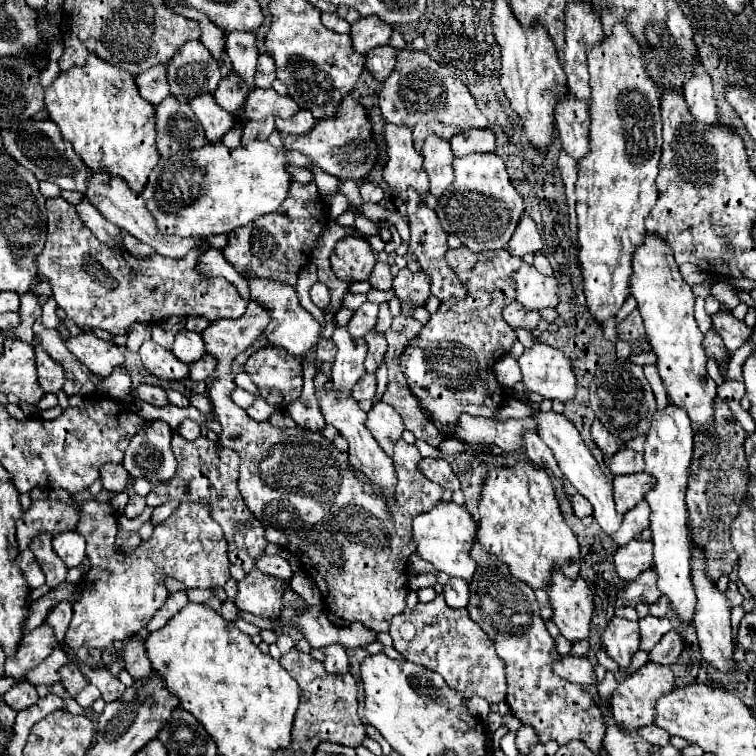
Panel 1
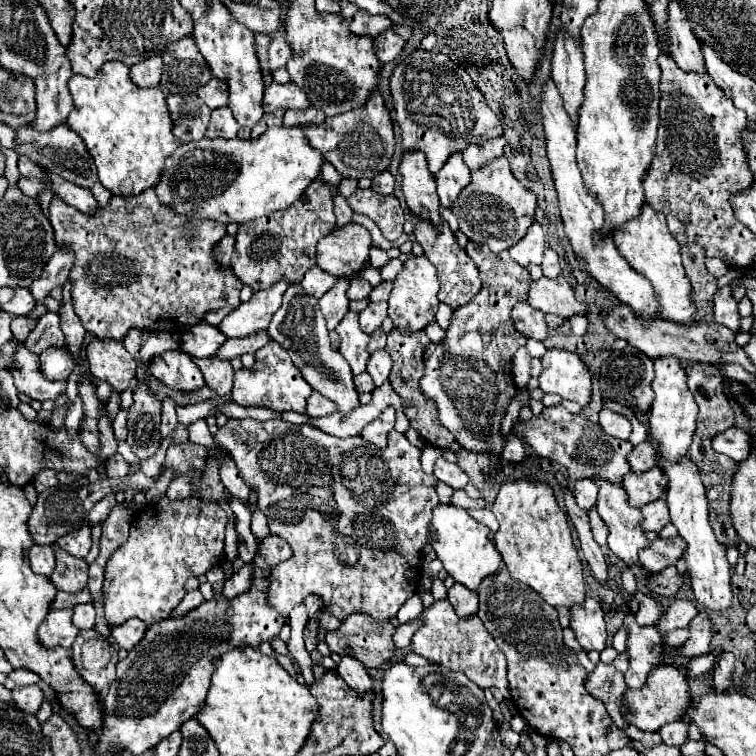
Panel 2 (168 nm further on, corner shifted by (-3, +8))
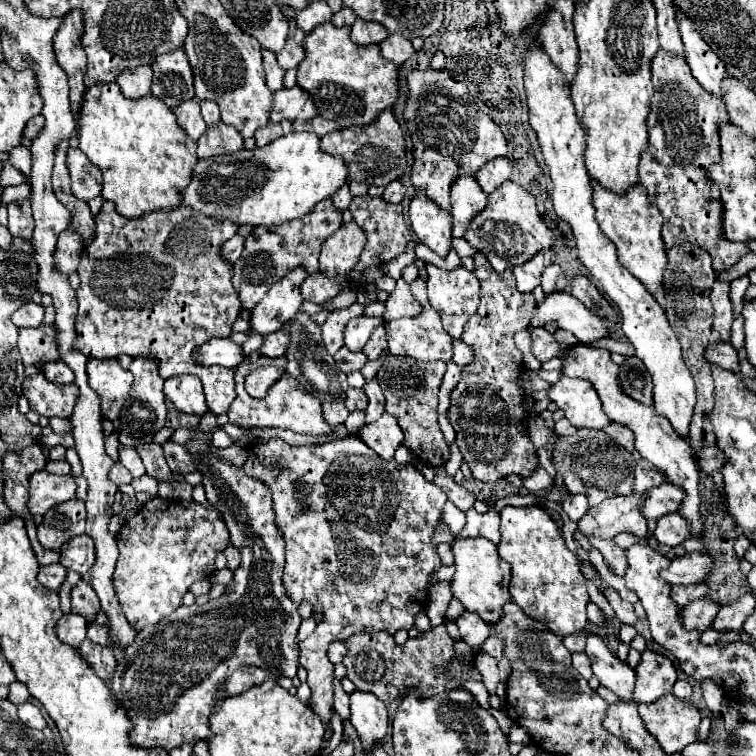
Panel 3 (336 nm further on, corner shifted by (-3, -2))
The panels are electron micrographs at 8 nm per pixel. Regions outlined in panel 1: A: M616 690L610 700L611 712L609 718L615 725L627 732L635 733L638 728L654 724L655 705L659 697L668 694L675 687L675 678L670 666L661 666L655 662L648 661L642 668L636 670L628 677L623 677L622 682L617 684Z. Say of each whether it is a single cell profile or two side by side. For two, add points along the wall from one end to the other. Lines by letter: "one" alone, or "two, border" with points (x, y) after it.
A: one

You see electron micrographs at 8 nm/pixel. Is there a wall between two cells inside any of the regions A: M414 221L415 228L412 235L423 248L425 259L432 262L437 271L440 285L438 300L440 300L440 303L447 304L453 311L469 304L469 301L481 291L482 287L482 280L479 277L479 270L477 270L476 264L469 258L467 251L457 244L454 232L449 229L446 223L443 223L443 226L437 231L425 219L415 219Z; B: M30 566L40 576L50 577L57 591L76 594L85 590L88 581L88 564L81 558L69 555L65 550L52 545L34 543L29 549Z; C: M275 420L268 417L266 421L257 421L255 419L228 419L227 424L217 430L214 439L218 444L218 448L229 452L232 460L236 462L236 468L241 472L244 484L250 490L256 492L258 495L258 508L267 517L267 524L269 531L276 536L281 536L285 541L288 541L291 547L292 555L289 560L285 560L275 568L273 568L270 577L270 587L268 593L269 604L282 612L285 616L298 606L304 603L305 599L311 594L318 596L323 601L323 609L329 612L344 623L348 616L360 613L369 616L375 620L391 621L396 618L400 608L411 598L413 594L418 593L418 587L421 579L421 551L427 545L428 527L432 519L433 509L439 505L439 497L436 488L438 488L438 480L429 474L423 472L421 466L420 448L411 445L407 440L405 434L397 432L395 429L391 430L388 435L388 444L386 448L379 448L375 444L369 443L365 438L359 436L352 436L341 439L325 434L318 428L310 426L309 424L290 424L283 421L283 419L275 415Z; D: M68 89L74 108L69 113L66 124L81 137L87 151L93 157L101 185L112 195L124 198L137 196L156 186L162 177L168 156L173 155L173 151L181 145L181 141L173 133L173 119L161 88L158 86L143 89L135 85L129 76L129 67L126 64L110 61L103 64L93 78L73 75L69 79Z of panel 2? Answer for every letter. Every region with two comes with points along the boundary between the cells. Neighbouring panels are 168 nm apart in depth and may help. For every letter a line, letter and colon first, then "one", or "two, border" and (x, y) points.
A: one
B: two, border (52, 545), (55, 565), (50, 577)
C: one
D: one

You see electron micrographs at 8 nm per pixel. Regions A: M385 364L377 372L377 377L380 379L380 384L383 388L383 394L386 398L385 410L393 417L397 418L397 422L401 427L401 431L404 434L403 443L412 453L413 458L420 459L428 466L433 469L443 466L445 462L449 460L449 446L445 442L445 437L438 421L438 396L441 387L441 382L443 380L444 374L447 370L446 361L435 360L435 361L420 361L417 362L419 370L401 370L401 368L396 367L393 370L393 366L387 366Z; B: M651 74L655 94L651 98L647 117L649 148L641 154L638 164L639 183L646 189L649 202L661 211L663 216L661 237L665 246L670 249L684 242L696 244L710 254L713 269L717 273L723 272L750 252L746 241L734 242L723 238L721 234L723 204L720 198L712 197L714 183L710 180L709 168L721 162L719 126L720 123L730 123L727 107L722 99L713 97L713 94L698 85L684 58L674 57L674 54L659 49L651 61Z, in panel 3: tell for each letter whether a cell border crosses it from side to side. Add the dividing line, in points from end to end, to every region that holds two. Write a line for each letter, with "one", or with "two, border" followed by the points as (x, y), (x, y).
A: one
B: one

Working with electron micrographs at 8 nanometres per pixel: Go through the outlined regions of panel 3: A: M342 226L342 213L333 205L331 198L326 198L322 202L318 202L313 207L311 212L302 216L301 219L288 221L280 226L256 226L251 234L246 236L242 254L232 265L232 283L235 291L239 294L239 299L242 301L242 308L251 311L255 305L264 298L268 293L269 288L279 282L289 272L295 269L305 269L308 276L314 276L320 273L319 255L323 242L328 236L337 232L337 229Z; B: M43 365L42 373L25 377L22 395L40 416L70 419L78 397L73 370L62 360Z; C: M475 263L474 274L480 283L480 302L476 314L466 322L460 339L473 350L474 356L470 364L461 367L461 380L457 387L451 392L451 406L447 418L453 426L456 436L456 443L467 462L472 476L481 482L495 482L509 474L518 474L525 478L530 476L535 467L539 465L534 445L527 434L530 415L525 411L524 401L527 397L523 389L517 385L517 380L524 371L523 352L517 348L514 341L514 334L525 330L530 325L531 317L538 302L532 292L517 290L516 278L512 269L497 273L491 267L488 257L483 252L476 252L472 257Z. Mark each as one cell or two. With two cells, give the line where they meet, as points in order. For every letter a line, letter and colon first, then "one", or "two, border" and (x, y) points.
A: one
B: two, border (43, 373), (46, 379), (55, 383), (71, 383)
C: one

